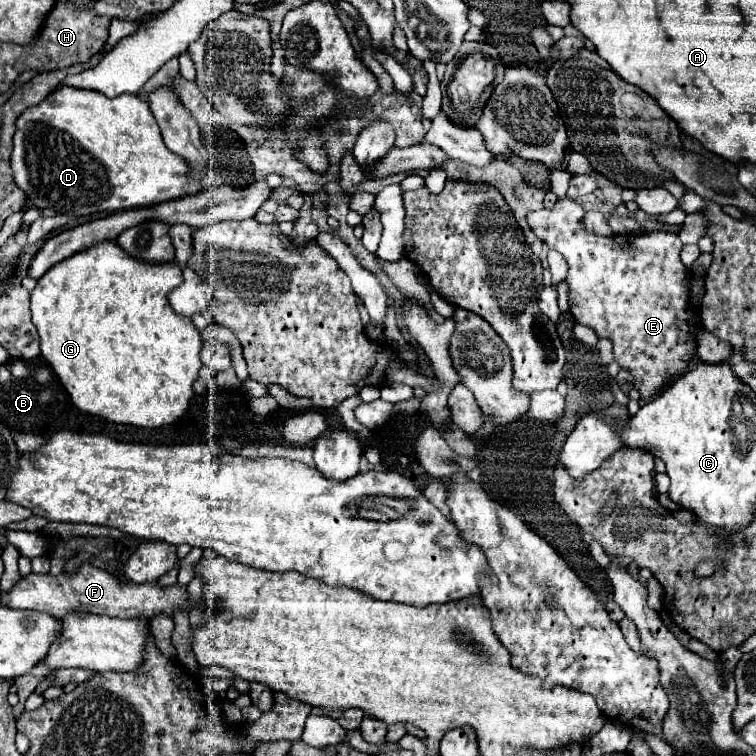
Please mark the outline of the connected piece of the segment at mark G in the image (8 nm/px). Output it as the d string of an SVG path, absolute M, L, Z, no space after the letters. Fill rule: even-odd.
M107 241L107 243L95 245L87 251L81 251L77 255L73 255L71 259L65 259L59 265L51 267L39 279L37 287L31 291L31 313L33 313L33 323L35 323L39 339L41 339L39 341L41 357L51 365L51 369L55 371L59 381L63 383L65 391L69 393L71 403L75 403L75 407L79 411L103 417L111 423L123 423L123 425L145 427L145 429L155 429L155 427L169 425L169 423L173 423L173 421L177 421L179 417L185 415L185 411L189 409L189 401L193 399L193 383L195 383L197 373L203 365L203 361L201 361L203 339L201 339L199 329L191 323L191 319L183 319L183 315L175 315L175 311L171 311L171 305L167 303L167 293L173 287L177 287L181 281L183 281L183 275L181 275L181 267L177 263L155 265L155 263L135 261L133 257L125 255L125 251L115 241Z

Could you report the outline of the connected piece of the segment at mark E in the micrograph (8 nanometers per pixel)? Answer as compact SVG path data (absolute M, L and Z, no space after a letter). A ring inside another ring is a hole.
M565 197L555 203L553 209L539 209L527 213L527 223L531 231L547 243L549 249L559 251L567 265L569 273L565 283L569 287L569 313L581 325L591 327L599 339L609 339L613 343L613 355L621 369L627 369L635 377L635 389L641 399L649 399L659 393L659 389L671 383L675 377L683 375L689 369L689 363L695 359L697 349L697 325L701 323L698 312L689 307L689 267L679 259L683 243L677 233L655 231L647 235L613 235L599 237L583 225L585 211L583 207Z

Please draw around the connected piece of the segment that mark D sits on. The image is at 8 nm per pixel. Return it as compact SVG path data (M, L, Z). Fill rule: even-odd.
M63 87L61 91L51 93L43 103L21 113L17 119L11 167L15 183L25 191L29 205L37 209L49 207L55 213L71 217L147 207L221 185L221 177L215 171L211 171L211 175L191 179L191 167L187 167L187 159L179 159L179 155L167 151L149 103L139 95L123 93L109 99L101 93L73 87Z

